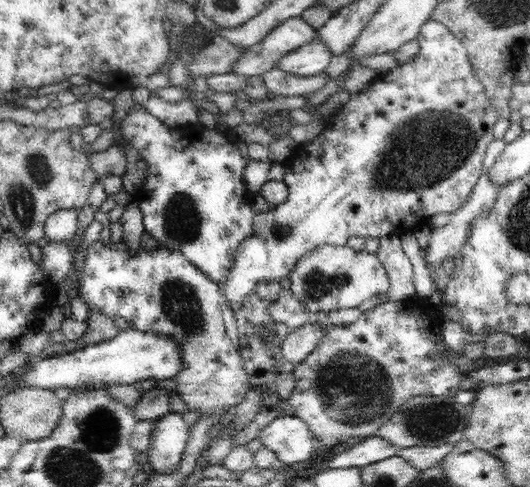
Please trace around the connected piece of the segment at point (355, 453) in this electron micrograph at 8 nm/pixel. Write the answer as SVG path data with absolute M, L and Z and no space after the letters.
M368 436L348 451L332 457L328 468L366 467L366 465L372 465L372 463L378 463L378 461L396 455L398 450L396 446L382 437Z

